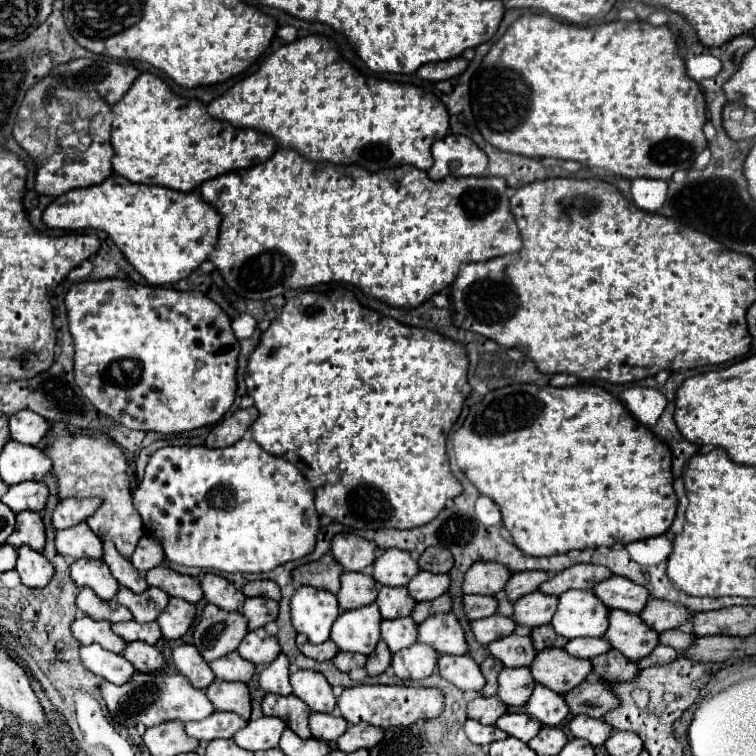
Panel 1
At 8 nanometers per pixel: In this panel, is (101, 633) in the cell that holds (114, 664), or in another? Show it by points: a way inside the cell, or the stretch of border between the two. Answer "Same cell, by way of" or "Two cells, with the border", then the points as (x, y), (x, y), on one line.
Two cells, with the border (80, 646), (87, 646), (92, 645), (93, 643), (98, 643), (99, 645), (101, 645), (103, 649), (106, 649), (107, 651), (122, 654)

